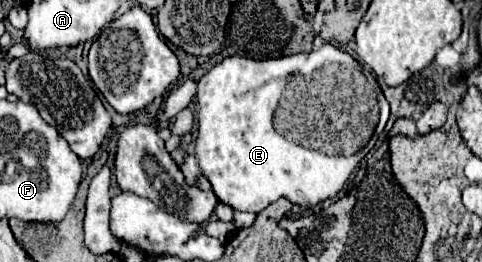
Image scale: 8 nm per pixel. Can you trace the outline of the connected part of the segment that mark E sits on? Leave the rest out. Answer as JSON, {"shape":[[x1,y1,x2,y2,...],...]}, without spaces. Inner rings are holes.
{"shape":[[323,44,321,48,317,48,317,50,309,53,298,53,293,54,293,56,283,56,283,58,269,58,269,60,251,60,251,58,245,58,245,56,229,56,223,62,215,64,197,84,199,84,199,90,197,90,195,158,197,158,199,166,201,166,201,170,203,170,203,174,209,178,215,196,223,204,229,204,231,208,257,214,257,212,265,210,269,204,273,204,279,198,287,198,287,200,291,200,297,206,315,206,319,202,327,200,327,198,335,198,339,194,339,190,349,183,357,170,359,162,365,158,365,154,373,146,371,138,373,138,375,128,379,124,379,102,377,102,377,92,373,90,373,86,377,86,377,84,375,84,375,80,371,80,371,78,367,78,363,74,361,64,353,56,349,56,347,52,335,48,333,44],[217,106,223,106,223,110,227,110,227,114,223,114,223,116,217,114,217,110,219,110]]}

